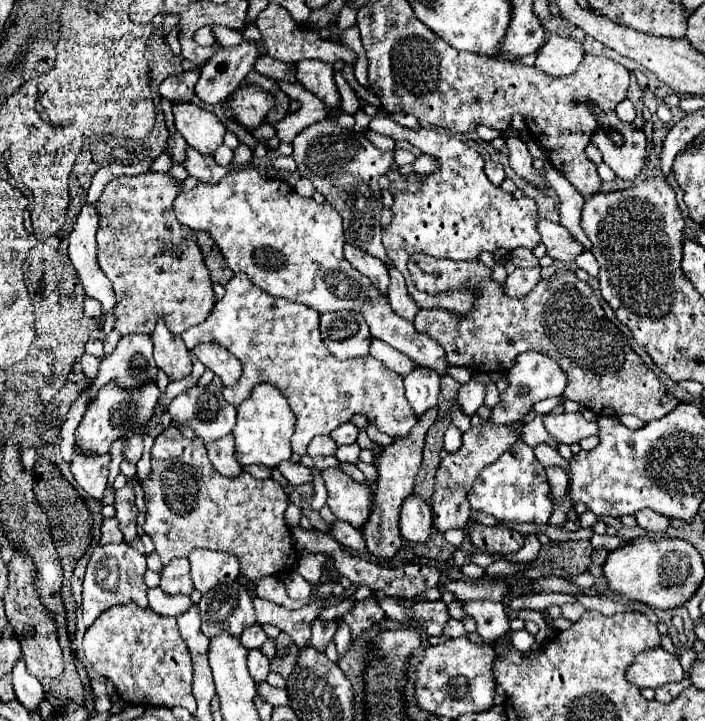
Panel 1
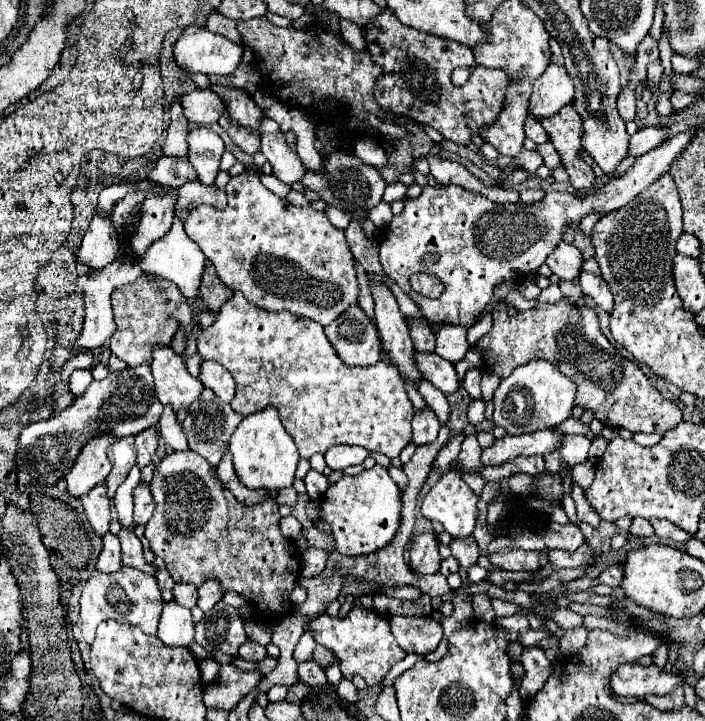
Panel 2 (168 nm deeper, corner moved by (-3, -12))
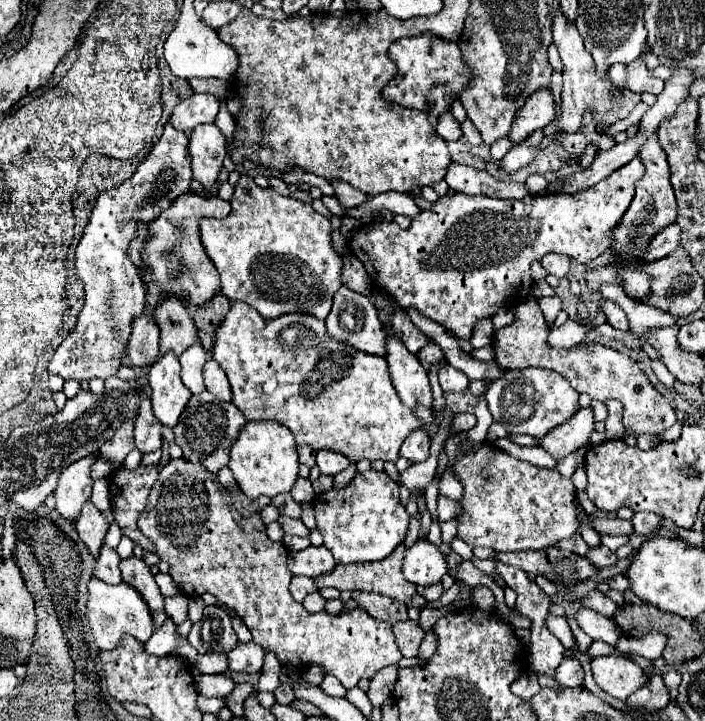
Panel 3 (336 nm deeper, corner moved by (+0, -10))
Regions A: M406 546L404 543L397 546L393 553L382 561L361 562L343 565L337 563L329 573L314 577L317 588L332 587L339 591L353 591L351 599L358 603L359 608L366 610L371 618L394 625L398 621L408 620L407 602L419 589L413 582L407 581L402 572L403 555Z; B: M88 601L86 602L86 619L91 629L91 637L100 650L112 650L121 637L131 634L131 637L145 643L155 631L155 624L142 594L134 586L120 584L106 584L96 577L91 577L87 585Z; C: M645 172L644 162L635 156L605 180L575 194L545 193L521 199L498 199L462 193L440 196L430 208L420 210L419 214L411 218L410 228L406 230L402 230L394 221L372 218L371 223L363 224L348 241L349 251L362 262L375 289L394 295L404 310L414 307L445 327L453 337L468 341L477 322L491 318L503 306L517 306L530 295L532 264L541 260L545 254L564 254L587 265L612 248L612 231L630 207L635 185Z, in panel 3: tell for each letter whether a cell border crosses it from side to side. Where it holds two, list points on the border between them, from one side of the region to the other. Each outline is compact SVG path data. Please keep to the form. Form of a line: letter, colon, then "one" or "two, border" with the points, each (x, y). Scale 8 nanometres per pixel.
A: two, border (353, 591), (363, 590), (381, 593), (393, 597), (406, 605)
B: one
C: one

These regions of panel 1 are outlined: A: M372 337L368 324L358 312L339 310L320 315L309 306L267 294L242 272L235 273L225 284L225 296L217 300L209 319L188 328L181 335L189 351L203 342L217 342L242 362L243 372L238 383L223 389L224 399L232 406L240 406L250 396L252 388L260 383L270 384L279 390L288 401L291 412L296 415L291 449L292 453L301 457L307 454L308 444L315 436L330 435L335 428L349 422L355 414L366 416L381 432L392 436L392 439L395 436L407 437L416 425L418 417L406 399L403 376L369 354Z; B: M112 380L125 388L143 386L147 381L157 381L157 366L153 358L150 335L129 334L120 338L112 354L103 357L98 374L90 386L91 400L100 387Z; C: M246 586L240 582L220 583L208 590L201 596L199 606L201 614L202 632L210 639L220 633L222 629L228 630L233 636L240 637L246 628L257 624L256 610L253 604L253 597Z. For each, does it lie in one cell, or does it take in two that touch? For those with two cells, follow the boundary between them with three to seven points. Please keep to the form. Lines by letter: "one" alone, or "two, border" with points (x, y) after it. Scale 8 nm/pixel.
A: two, border (320, 315), (320, 339), (331, 353), (341, 360), (346, 360), (366, 355), (368, 352)
B: one
C: one

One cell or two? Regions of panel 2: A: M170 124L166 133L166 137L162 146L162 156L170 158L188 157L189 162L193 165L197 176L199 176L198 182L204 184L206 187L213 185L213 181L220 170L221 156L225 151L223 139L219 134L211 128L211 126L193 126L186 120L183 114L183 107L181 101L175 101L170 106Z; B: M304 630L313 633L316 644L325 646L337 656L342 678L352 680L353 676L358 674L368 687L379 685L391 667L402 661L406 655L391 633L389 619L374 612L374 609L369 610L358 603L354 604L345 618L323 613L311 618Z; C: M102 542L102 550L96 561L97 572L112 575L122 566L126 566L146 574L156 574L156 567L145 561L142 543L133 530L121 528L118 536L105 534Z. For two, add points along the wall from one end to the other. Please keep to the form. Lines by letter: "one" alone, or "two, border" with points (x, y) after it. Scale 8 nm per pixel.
A: two, border (191, 127), (187, 135), (188, 156)
B: one
C: two, border (118, 536), (120, 551), (122, 565)

